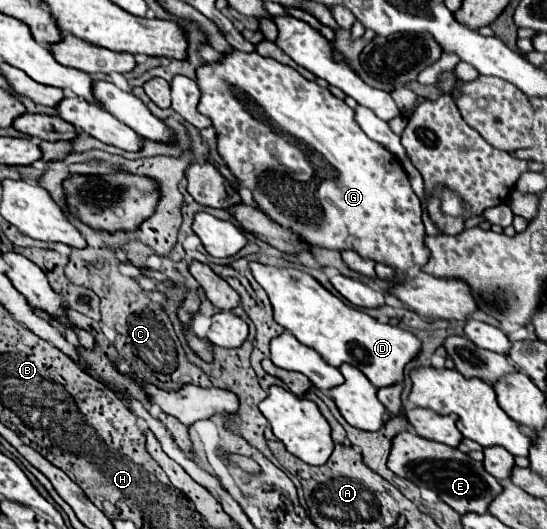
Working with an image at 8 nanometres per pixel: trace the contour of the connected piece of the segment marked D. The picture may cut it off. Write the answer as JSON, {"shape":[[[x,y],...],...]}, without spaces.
{"shape":[[[251,263],[251,273],[269,295],[275,321],[291,331],[301,343],[315,349],[329,365],[341,367],[343,363],[349,363],[367,375],[367,379],[371,379],[377,389],[403,383],[405,365],[421,351],[421,341],[413,333],[401,327],[383,325],[367,313],[361,313],[359,309],[331,295],[309,273],[299,269]]]}

